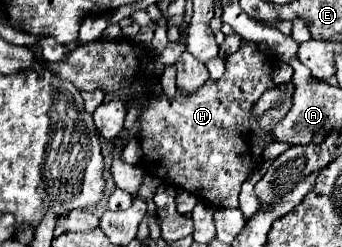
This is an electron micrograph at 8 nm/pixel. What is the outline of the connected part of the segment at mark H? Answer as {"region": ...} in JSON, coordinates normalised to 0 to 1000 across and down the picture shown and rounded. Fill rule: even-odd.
{"region":[[[287,158],[263,166],[246,182],[228,182],[193,239],[181,239],[170,263],[129,247],[129,263],[158,296],[158,312],[181,312],[205,328],[228,368],[304,368],[310,385],[333,385],[351,360],[380,360],[380,393],[363,401],[374,433],[404,441],[404,579],[415,603],[415,676],[427,700],[450,700],[468,733],[485,733],[497,749],[520,749],[544,765],[550,781],[567,781],[573,798],[591,798],[602,822],[626,838],[696,838],[696,781],[708,741],[719,733],[725,700],[749,692],[749,676],[766,660],[766,611],[772,587],[789,579],[789,522],[807,490],[819,490],[836,449],[848,441],[854,409],[830,409],[813,433],[789,441],[778,466],[760,482],[737,474],[737,433],[760,401],[760,385],[784,360],[801,352],[801,328],[789,312],[795,271],[801,271],[801,231],[784,206],[772,174],[743,174],[743,166],[713,166],[702,198],[661,239],[661,287],[637,328],[602,328],[579,368],[567,377],[532,377],[526,360],[515,368],[509,401],[491,401],[480,377],[444,385],[450,352],[468,352],[462,320],[468,296],[450,296],[444,271],[444,231],[427,190],[392,174],[386,158],[345,158],[345,166],[316,166],[316,158]]]}

